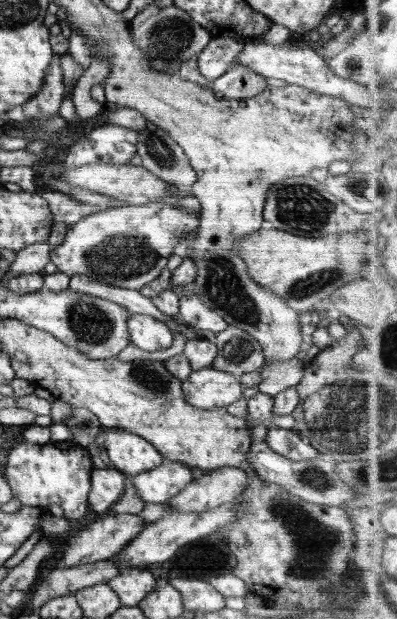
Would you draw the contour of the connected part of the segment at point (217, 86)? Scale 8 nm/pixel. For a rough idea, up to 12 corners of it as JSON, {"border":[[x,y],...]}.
{"border":[[236,64],[210,89],[219,100],[245,100],[267,89],[266,77]]}

